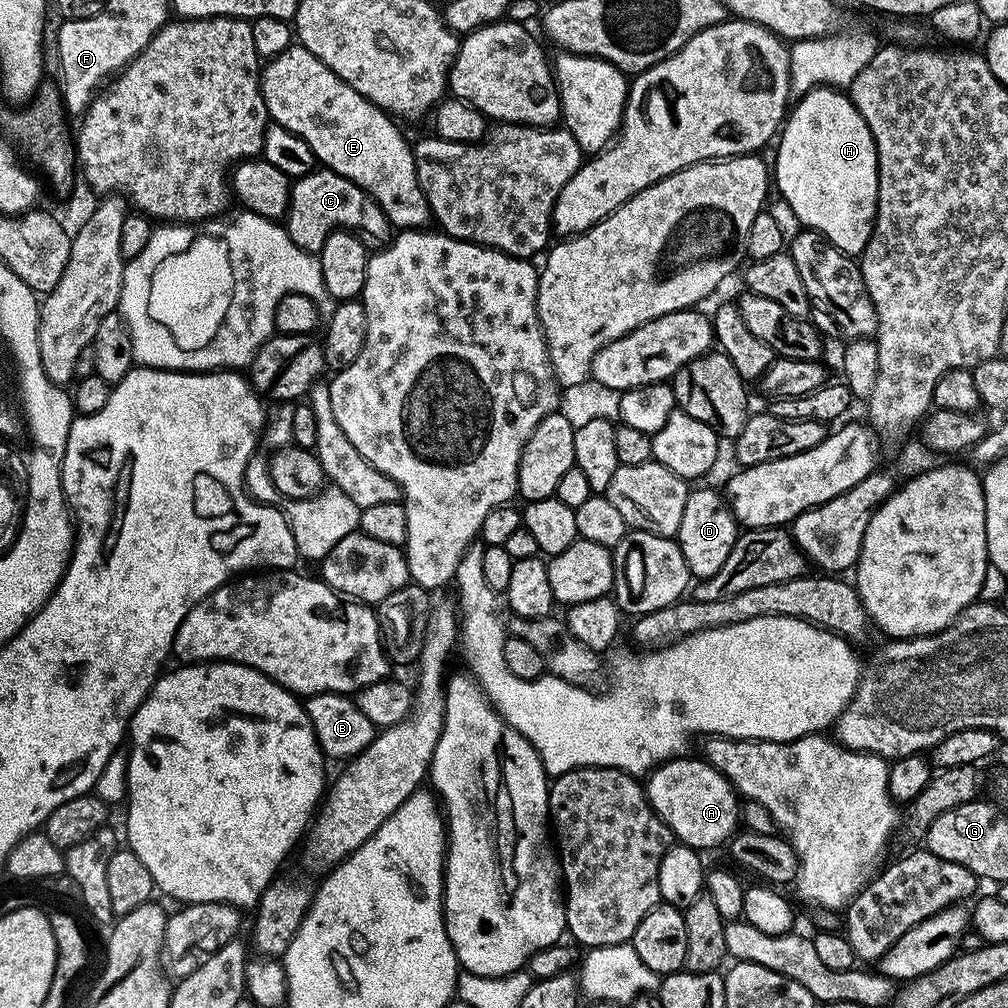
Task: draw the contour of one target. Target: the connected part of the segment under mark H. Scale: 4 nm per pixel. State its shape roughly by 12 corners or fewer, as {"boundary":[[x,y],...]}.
{"boundary":[[839,87],[810,89],[775,145],[775,191],[859,257],[878,158]]}

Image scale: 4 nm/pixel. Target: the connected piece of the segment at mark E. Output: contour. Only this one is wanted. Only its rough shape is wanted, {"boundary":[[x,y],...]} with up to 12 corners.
{"boundary":[[310,50],[259,73],[275,123],[396,230],[430,213],[401,125]]}

